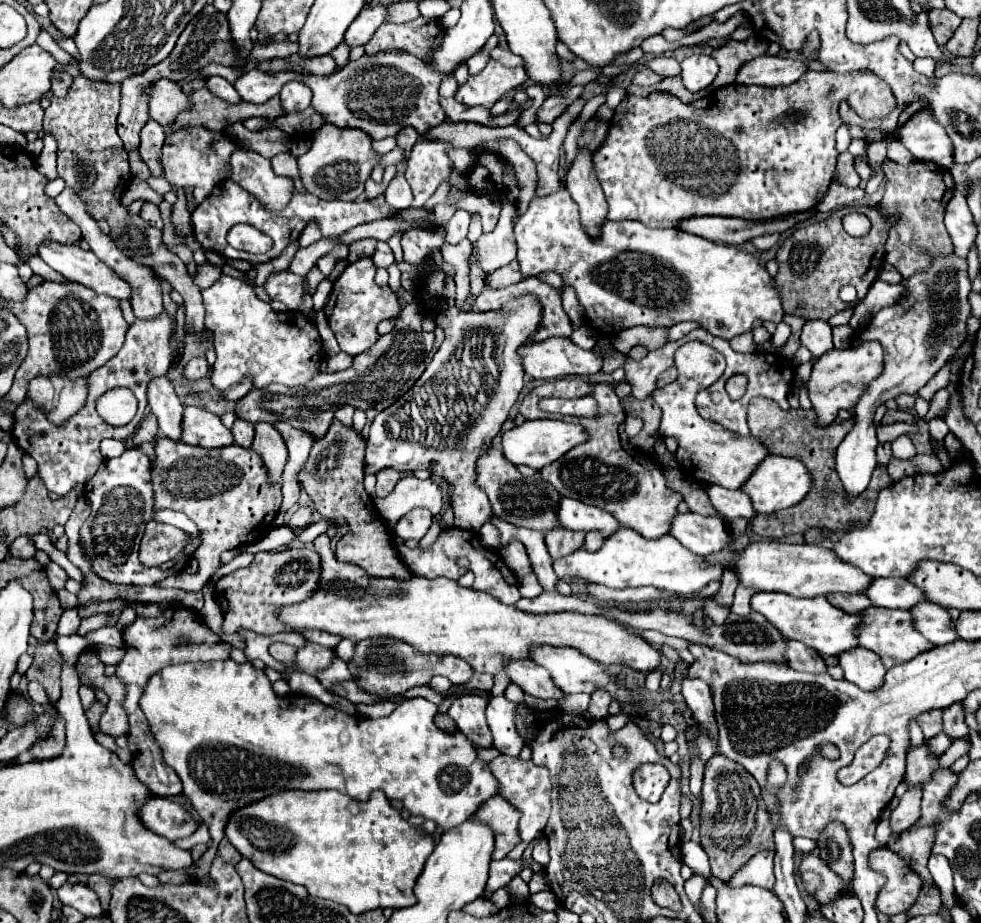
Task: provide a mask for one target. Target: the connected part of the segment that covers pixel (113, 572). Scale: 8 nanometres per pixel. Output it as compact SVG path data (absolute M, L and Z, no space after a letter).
M132 448L126 450L118 458L108 458L102 462L98 472L86 482L84 494L92 506L92 512L84 526L80 528L80 544L86 552L86 556L92 560L94 572L102 576L104 580L120 582L120 584L156 584L158 580L164 580L170 574L176 574L184 570L188 558L192 556L190 550L184 550L178 558L172 562L166 562L158 568L146 568L138 560L138 546L140 536L144 534L144 526L150 518L158 518L160 522L172 524L176 528L182 528L192 536L192 540L198 540L200 531L198 526L180 512L174 510L162 510L154 514L154 500L148 498L148 482L150 482L150 458L142 454L140 450Z

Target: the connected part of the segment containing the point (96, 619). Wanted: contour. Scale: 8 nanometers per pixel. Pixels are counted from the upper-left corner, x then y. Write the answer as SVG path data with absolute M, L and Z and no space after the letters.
M102 612L102 614L96 614L96 616L84 618L84 620L82 620L82 624L80 624L80 628L76 630L76 634L84 636L84 634L88 634L90 630L96 630L96 628L106 626L110 620L112 620L112 614L108 614L108 612Z

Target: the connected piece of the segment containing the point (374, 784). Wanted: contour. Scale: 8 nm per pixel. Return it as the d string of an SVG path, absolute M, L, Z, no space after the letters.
M220 660L220 662L194 662L194 664L178 664L178 666L170 666L170 668L162 668L162 672L154 674L150 678L150 684L146 684L146 694L142 694L140 698L140 708L144 710L152 734L158 742L158 746L162 748L164 754L164 762L168 766L172 766L176 770L176 774L180 776L182 784L184 784L184 794L190 798L194 810L198 812L198 816L202 818L202 822L208 826L210 838L212 838L212 846L218 846L218 842L224 838L224 824L226 824L226 816L230 816L230 812L234 808L242 808L254 800L260 800L262 796L270 796L274 792L280 790L338 790L354 800L366 802L370 798L370 794L374 790L384 790L384 794L392 800L402 800L404 808L412 814L412 816L422 816L426 820L434 820L444 832L452 830L454 826L462 824L472 812L478 810L478 806L492 798L494 794L498 794L498 782L494 780L490 768L486 762L480 762L476 758L476 748L474 744L470 744L470 740L466 740L466 736L462 736L462 732L456 734L446 734L440 728L436 728L436 724L432 722L432 718L438 712L438 706L426 698L410 698L404 700L402 704L398 704L394 708L394 712L386 718L378 718L378 720L368 720L368 718L360 718L360 716L350 716L342 710L336 710L332 706L326 706L314 698L302 696L302 694L290 694L290 696L276 696L276 692L272 690L270 680L266 678L266 674L258 668L254 668L250 662L244 664L236 664L234 660Z

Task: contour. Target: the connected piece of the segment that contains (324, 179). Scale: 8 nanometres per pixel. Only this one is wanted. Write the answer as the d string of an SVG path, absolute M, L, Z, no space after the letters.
M324 124L316 130L310 150L298 158L302 184L320 200L356 200L364 192L364 182L370 172L380 166L392 166L404 160L404 151L396 147L388 154L378 154L372 148L372 138L360 128L338 128Z

